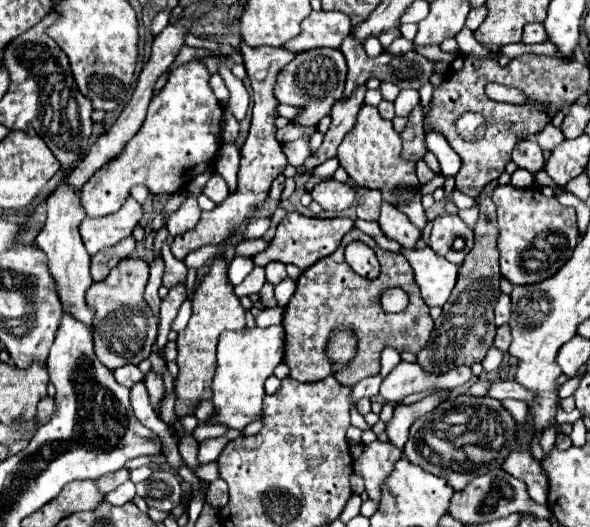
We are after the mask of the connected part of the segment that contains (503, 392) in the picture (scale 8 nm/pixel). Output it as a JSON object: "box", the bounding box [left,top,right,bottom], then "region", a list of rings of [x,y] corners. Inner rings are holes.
{"box":[488,380,532,400],"region":[[[498,380],[498,382],[492,382],[488,396],[496,398],[496,400],[504,400],[504,398],[528,400],[528,396],[532,396],[532,394],[524,392],[524,388],[520,388],[520,384],[516,384],[514,380]]]}

